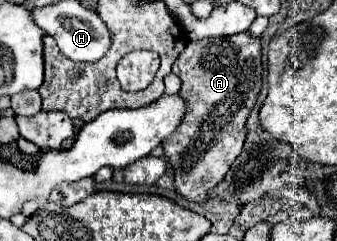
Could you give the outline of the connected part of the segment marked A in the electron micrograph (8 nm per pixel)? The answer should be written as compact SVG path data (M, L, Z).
M243 32L227 38L203 38L189 42L175 60L173 72L183 80L179 94L187 100L187 112L177 132L173 132L169 138L163 140L163 150L171 166L175 168L175 190L193 202L203 202L209 190L225 178L225 174L229 172L231 164L235 162L235 158L243 148L247 136L247 118L257 102L263 78L261 38Z

